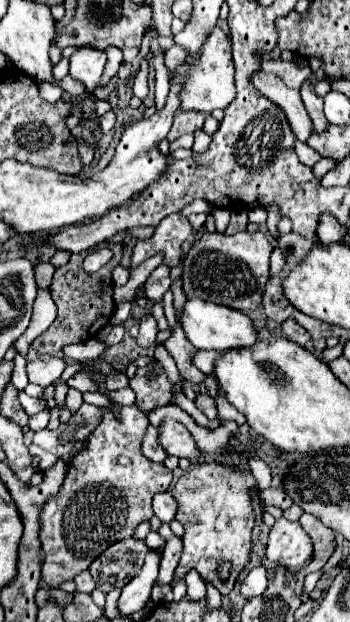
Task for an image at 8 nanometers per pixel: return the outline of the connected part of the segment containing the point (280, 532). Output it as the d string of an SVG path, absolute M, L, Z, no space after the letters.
M280 518L268 534L266 556L286 568L300 568L312 556L312 542L300 522Z

